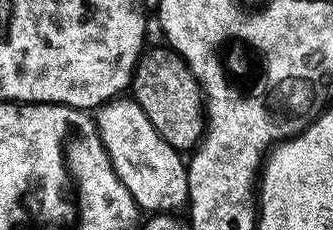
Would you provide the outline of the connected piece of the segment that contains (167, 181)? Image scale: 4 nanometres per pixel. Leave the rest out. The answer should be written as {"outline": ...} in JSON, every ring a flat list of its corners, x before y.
{"outline":[[133,98,107,100,97,109,96,123,108,158,128,194,146,214,174,214,187,207,188,164,183,153,170,145,148,122,148,114]]}

